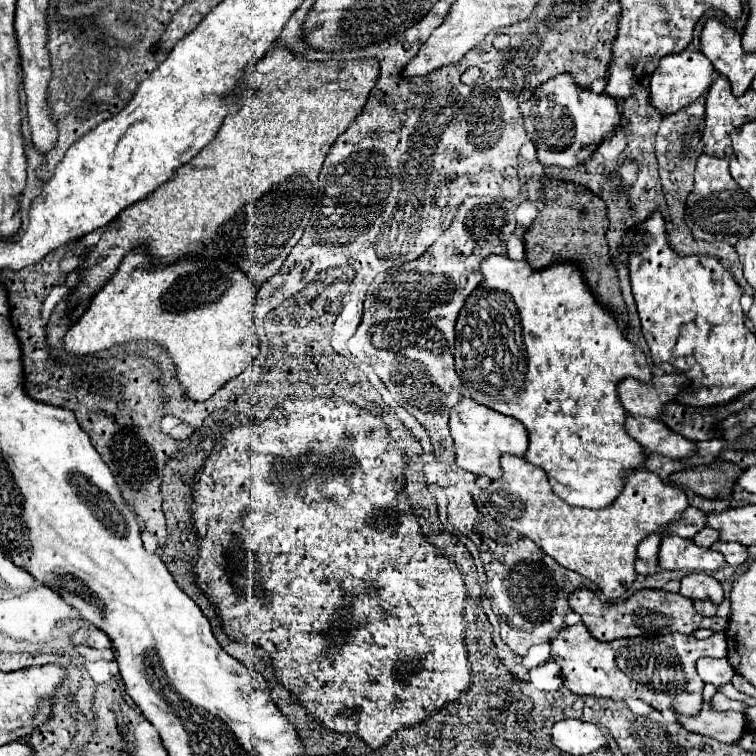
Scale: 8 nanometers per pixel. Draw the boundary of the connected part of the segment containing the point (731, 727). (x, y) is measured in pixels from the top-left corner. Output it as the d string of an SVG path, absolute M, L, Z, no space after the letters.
M704 708L696 716L678 716L678 720L682 722L684 728L726 744L736 744L744 734L744 730L748 730L744 712L734 712L734 710L716 712Z

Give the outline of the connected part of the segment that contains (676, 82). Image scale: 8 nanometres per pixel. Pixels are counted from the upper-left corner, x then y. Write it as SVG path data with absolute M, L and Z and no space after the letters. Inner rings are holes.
M684 50L680 54L668 54L660 60L656 72L650 78L650 104L662 114L674 114L698 100L714 82L714 66L700 52Z

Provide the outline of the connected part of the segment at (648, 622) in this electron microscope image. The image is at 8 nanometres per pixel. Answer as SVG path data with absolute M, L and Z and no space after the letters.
M580 588L576 592L570 594L568 598L570 608L574 612L578 612L582 616L582 622L588 626L588 630L592 632L594 638L602 640L602 642L612 642L618 638L632 638L632 636L644 636L644 634L692 634L698 628L710 628L714 632L726 632L726 624L728 620L724 618L706 618L700 616L694 610L692 600L680 596L680 594L672 594L666 590L638 590L636 594L632 594L630 598L626 598L624 602L618 604L610 604L600 600L592 590L588 588Z

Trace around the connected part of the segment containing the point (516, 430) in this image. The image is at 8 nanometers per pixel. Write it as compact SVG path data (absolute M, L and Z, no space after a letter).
M462 398L452 408L450 434L456 442L456 464L476 476L488 476L492 480L498 480L500 476L502 454L514 454L524 458L524 452L528 448L528 432L516 418L508 418L490 408L484 408L470 398Z

